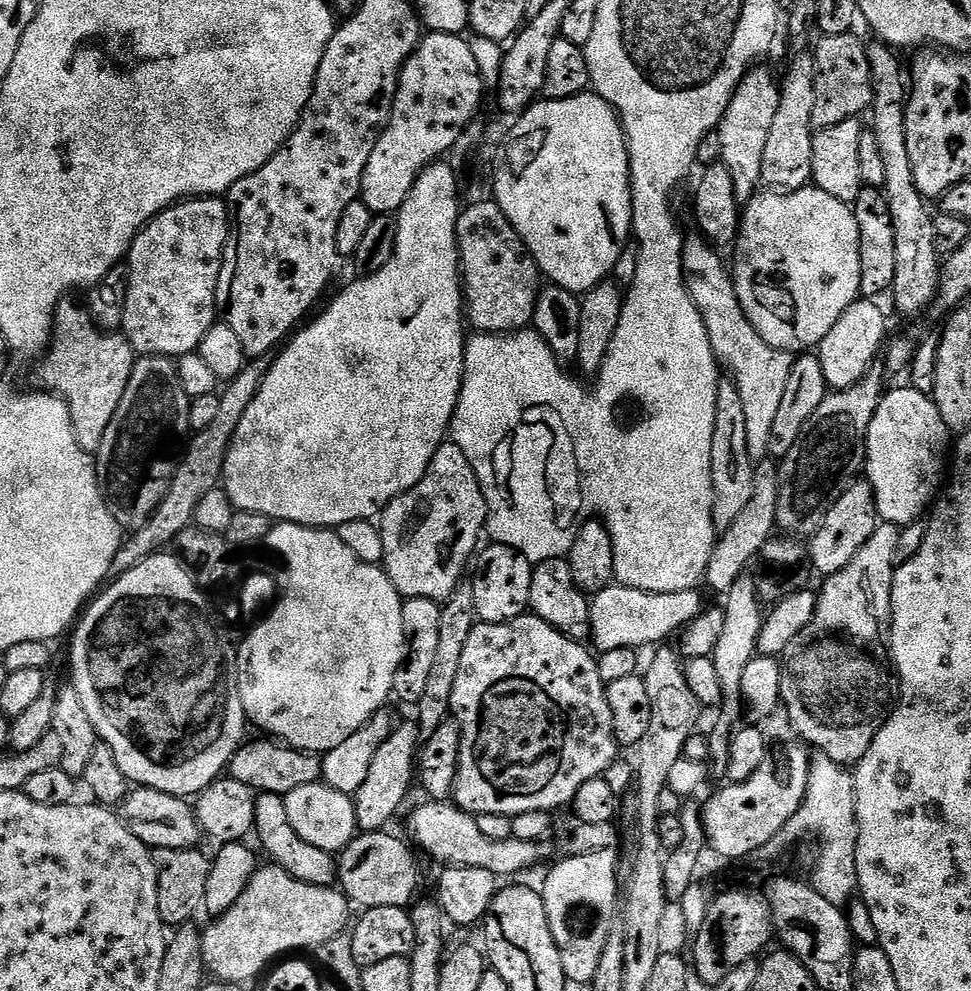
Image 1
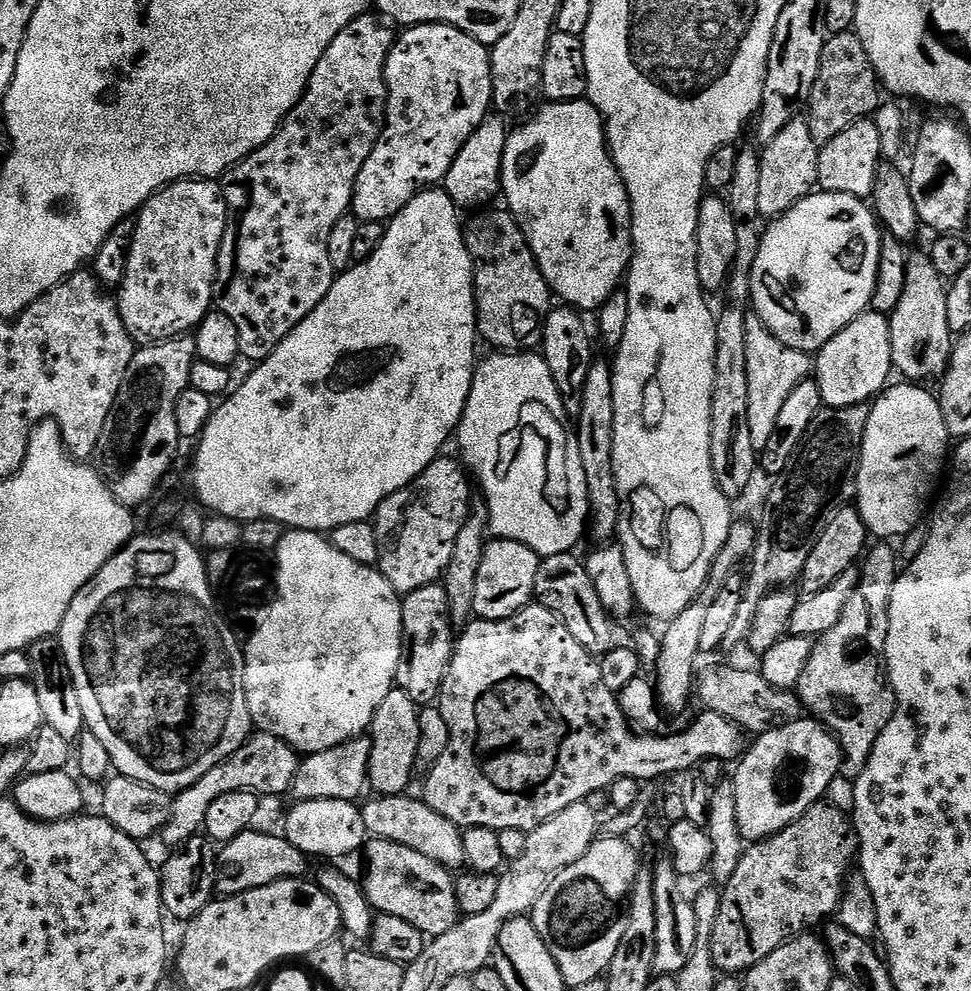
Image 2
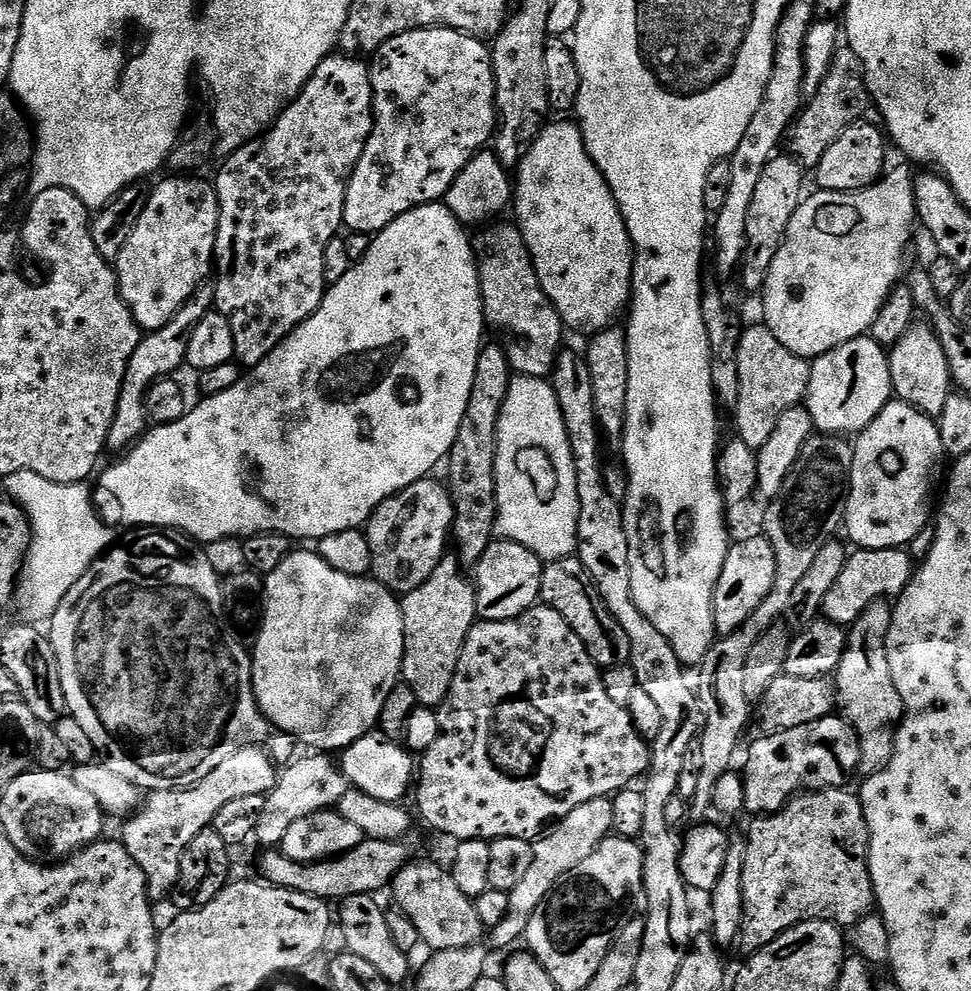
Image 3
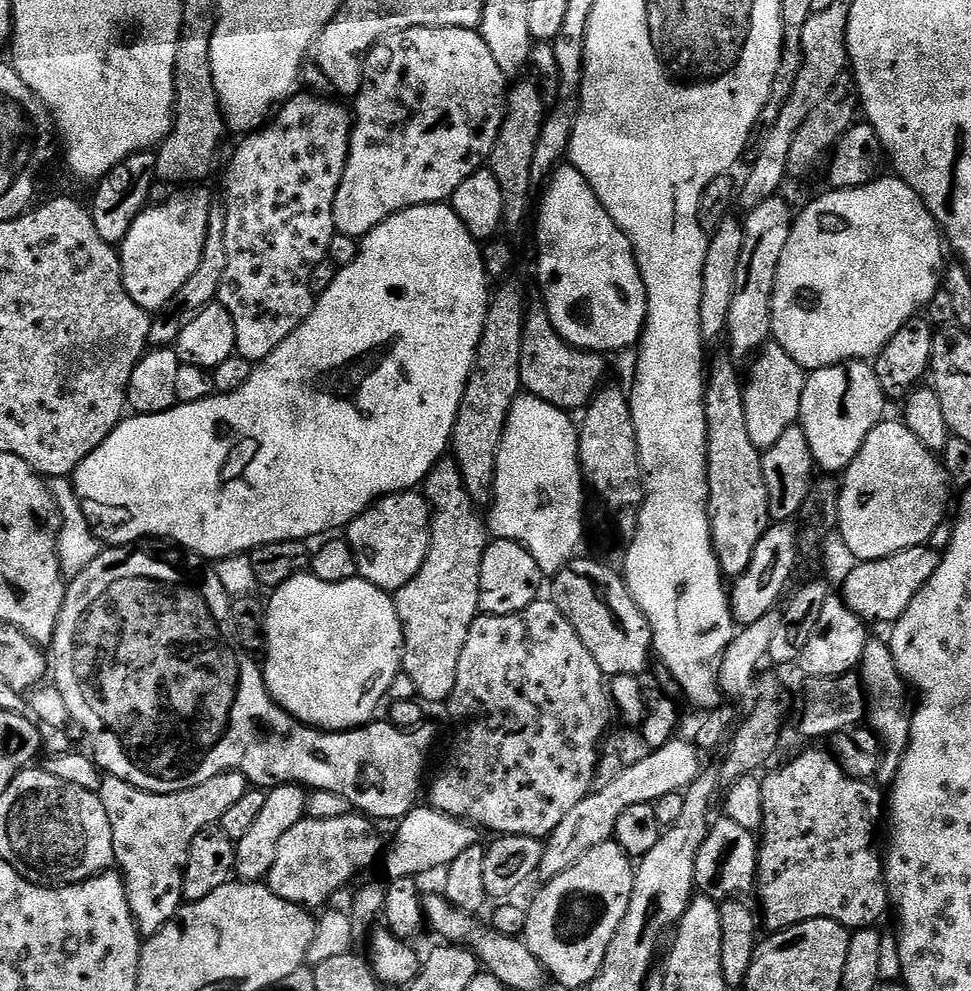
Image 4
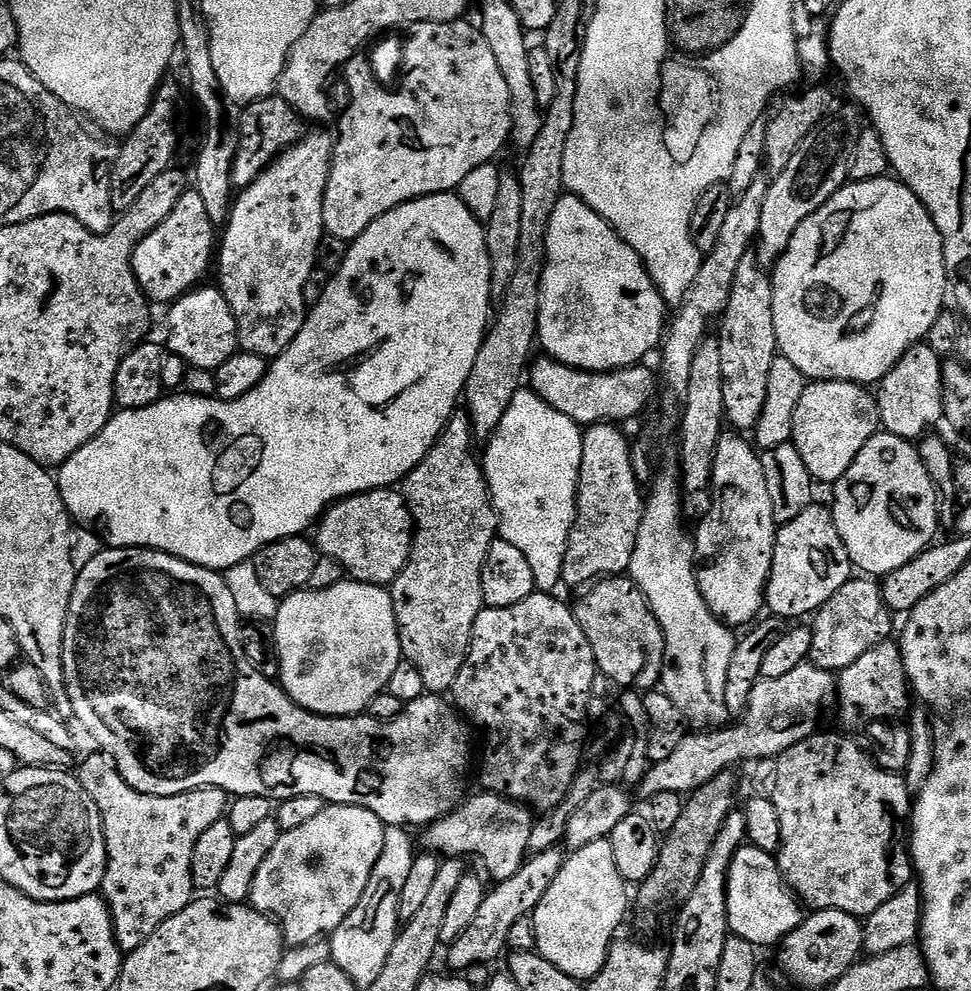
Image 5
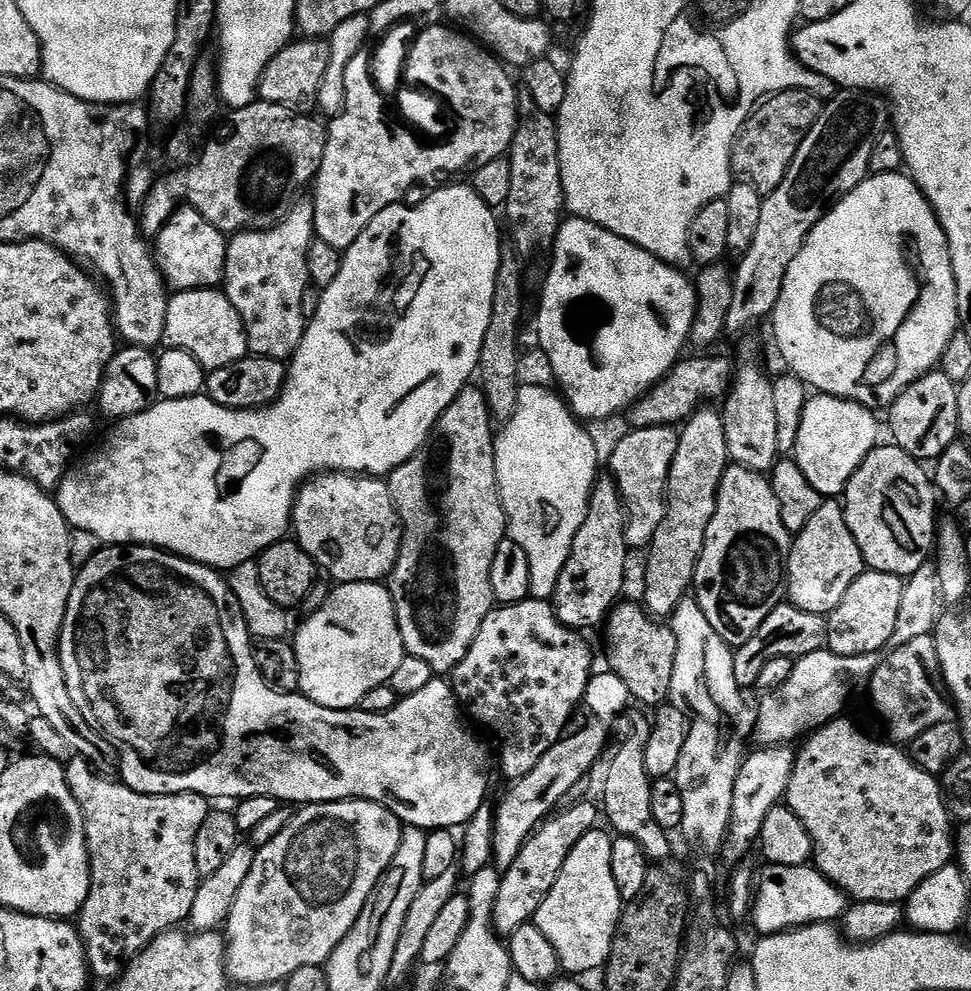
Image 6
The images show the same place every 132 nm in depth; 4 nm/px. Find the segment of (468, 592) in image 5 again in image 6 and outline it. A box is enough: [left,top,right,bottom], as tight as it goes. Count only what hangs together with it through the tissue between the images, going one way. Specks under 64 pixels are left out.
[386,386,506,674]

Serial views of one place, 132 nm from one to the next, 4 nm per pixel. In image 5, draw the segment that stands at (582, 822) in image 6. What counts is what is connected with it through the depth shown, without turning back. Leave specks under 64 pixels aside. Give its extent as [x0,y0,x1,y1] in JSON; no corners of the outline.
[447,846,566,973]

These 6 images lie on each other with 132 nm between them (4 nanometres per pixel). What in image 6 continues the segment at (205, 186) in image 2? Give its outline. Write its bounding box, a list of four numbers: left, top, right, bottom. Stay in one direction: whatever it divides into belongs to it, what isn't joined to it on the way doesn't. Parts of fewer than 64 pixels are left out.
[154,206,228,290]

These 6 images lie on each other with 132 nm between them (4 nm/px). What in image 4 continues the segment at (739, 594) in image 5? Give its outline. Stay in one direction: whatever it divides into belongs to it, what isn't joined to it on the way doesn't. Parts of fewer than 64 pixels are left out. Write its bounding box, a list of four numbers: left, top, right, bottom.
[704,355,770,577]

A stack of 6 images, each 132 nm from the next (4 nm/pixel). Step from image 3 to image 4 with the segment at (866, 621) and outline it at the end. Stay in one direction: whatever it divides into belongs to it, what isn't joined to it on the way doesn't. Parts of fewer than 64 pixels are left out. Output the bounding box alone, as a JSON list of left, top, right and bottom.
[858,638,914,785]

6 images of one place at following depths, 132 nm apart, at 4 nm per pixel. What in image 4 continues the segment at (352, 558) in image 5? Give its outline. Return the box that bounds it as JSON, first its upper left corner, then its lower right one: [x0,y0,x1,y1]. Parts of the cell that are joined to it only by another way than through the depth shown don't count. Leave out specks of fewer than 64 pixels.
[346,491,432,594]

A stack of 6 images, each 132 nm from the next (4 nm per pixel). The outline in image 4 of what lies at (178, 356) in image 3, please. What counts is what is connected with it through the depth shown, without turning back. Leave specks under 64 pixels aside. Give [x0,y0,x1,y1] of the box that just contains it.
[148,202,226,348]

